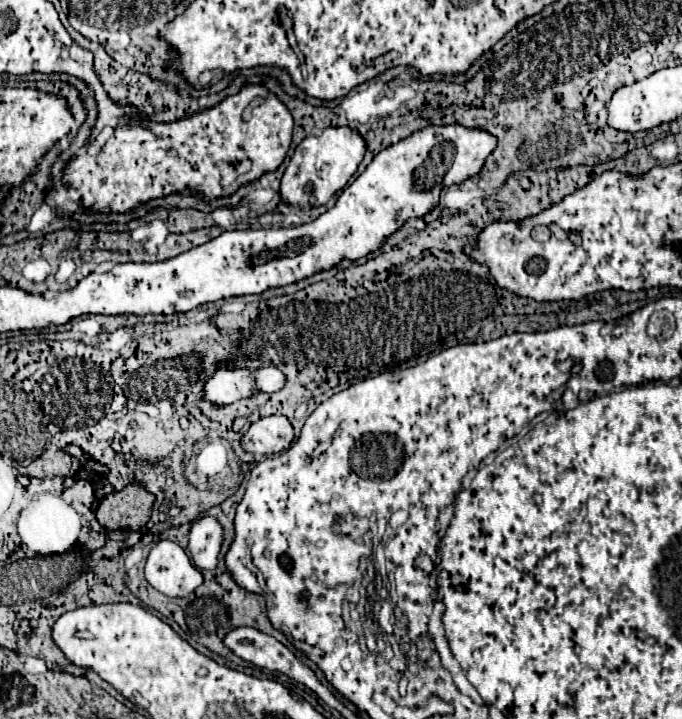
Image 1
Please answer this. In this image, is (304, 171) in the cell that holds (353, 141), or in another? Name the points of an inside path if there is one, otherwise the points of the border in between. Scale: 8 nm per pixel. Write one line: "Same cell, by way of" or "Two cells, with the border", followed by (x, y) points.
Same cell, by way of (309, 153)

